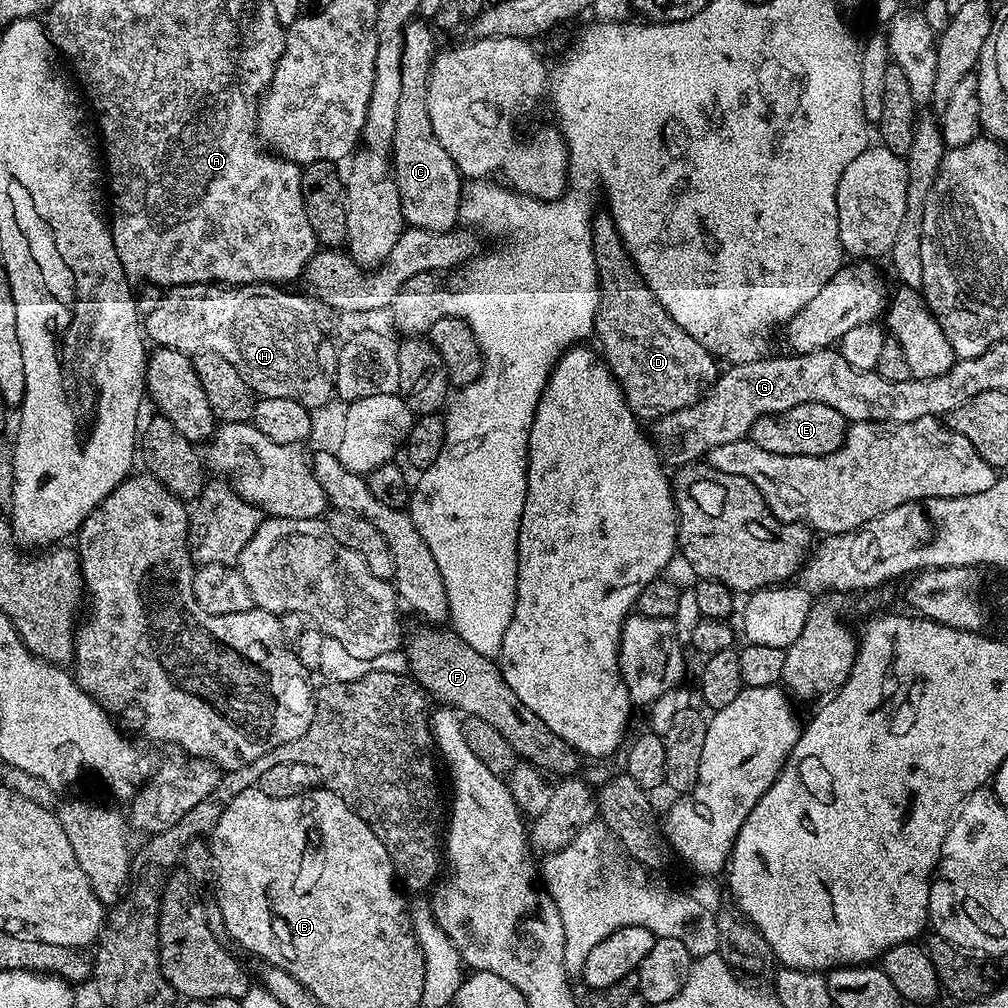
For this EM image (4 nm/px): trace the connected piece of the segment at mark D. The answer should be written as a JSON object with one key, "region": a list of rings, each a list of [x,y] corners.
{"region":[[[601,210],[597,216],[595,213],[591,217],[590,260],[596,265],[596,281],[600,283],[594,340],[600,343],[602,359],[618,382],[628,409],[641,421],[655,422],[699,400],[716,382],[718,361],[710,355],[706,346],[702,346],[702,342],[690,338],[690,334],[686,334],[686,330],[682,330],[682,326],[678,326],[678,322],[666,314],[662,302],[658,302],[658,298],[654,298],[652,291],[644,285],[642,274],[636,269],[636,263],[630,258],[618,234],[614,218],[607,210]]]}

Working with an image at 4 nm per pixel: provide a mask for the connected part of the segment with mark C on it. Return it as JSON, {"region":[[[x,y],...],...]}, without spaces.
{"region":[[[413,18],[404,30],[402,42],[402,94],[399,95],[398,112],[390,156],[396,167],[394,179],[402,202],[405,225],[431,232],[450,232],[460,220],[462,177],[456,163],[442,150],[442,142],[434,138],[426,94],[430,86],[432,61],[436,59],[438,45],[432,37],[433,29],[420,18]]]}

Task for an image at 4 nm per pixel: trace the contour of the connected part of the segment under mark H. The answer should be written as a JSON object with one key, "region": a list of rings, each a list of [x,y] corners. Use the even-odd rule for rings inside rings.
{"region":[[[215,282],[211,284],[180,284],[177,288],[169,288],[164,292],[159,307],[143,317],[142,327],[147,339],[151,343],[153,340],[153,345],[161,348],[176,348],[180,352],[189,354],[199,354],[206,351],[222,354],[222,358],[226,358],[226,362],[230,362],[230,366],[234,366],[234,370],[238,370],[238,374],[242,374],[242,378],[246,378],[246,382],[257,397],[294,398],[298,402],[302,402],[302,406],[306,406],[310,410],[317,410],[316,408],[322,407],[328,399],[333,399],[336,386],[336,354],[338,348],[326,334],[322,334],[322,330],[318,330],[318,325],[314,322],[313,301],[307,295],[304,295],[305,297],[291,296],[290,293],[283,292],[284,290],[283,287],[275,284],[242,284],[239,286],[221,286]]]}

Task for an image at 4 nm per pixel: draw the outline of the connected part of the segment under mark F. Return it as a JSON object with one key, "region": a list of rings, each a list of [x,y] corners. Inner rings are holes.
{"region":[[[436,626],[420,627],[424,628],[418,629],[409,640],[407,637],[406,664],[410,669],[411,679],[415,680],[429,697],[434,696],[440,700],[438,702],[465,717],[468,715],[482,722],[490,722],[490,726],[494,726],[494,730],[498,730],[498,734],[502,734],[502,738],[506,738],[506,742],[510,742],[517,757],[541,773],[549,772],[550,775],[556,776],[555,778],[565,778],[575,777],[580,772],[578,770],[580,760],[582,761],[581,753],[571,748],[562,738],[558,738],[558,734],[554,734],[554,730],[550,730],[550,726],[546,726],[542,722],[542,718],[538,718],[534,714],[534,710],[522,706],[522,698],[518,698],[518,694],[514,694],[514,690],[510,690],[510,686],[506,686],[506,678],[502,678],[500,665],[493,657],[478,654],[478,650],[474,650],[474,646],[467,644],[462,637],[457,636],[451,630],[440,632],[444,630]]]}

